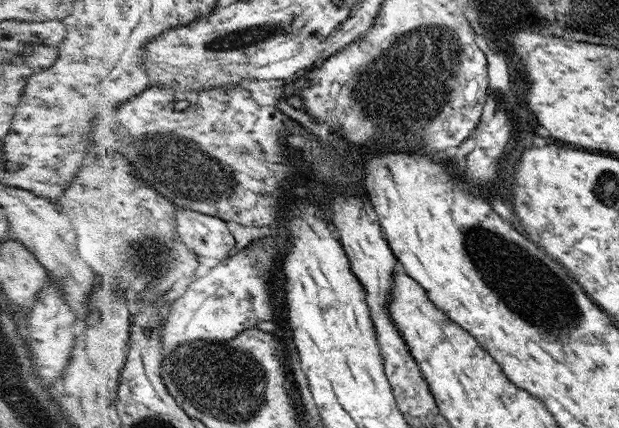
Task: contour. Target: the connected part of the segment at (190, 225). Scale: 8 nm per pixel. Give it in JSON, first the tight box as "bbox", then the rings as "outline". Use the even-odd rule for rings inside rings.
{"bbox":[177,207,238,277],"outline":[[[179,207],[177,217],[179,239],[188,244],[200,261],[195,277],[205,276],[213,267],[234,255],[232,251],[238,243],[226,225],[228,221],[185,207]]]}

